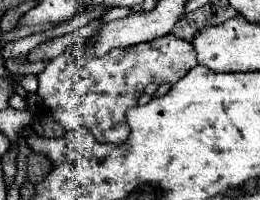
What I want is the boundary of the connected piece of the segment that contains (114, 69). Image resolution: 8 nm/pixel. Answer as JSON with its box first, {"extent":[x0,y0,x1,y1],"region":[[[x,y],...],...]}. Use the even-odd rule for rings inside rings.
{"extent":[37,33,197,145],"region":[[[173,33],[151,43],[129,47],[129,51],[121,55],[121,59],[117,59],[117,49],[105,53],[105,59],[77,59],[73,53],[81,49],[81,45],[83,39],[75,41],[65,49],[63,55],[47,63],[45,71],[39,73],[37,95],[43,99],[47,115],[53,117],[63,129],[71,131],[75,127],[87,127],[99,143],[121,145],[129,137],[125,111],[131,107],[131,87],[141,91],[149,83],[175,85],[181,77],[187,75],[191,67],[197,65],[195,47]]]}

